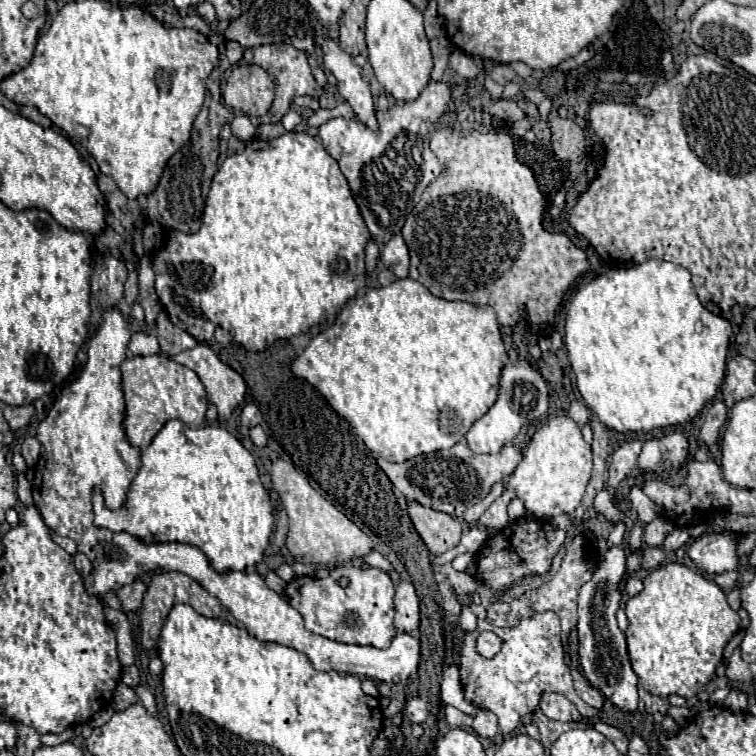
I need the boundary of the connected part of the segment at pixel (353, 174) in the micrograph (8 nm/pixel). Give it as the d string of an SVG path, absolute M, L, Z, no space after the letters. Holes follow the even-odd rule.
M432 82L424 88L418 100L394 106L386 112L378 110L378 132L370 130L360 120L346 118L332 118L318 128L324 148L346 176L364 224L378 244L386 244L394 234L400 234L406 216L420 202L426 186L442 172L438 158L428 148L426 126L434 124L444 114L448 102L450 86L444 82ZM388 140L394 140L390 142L390 150L386 150Z

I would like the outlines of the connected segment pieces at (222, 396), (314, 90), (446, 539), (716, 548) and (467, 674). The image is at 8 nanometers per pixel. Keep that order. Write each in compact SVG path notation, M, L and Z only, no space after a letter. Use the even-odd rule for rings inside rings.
M198 344L190 352L170 356L170 360L194 370L202 380L210 404L218 408L220 418L230 418L234 408L244 400L246 382L230 366L222 364L210 346Z
M266 44L266 46L254 46L254 48L248 48L242 56L242 64L255 64L262 66L272 78L274 78L274 84L276 84L276 98L274 98L274 104L270 108L270 114L272 114L272 120L278 122L282 120L282 116L290 110L292 106L292 100L296 96L322 96L322 88L316 84L314 76L312 76L312 70L308 66L308 58L306 58L306 52L297 50L290 44Z
M408 502L408 516L432 556L440 556L460 544L462 524L458 518L426 508L418 502Z
M704 534L696 538L688 546L688 556L700 570L708 572L710 576L734 570L738 566L736 544L732 536L724 534Z
M534 612L528 618L520 618L512 628L496 628L484 620L478 620L476 630L464 632L462 650L460 650L460 684L464 698L474 706L486 708L498 718L500 732L504 736L512 734L518 726L518 720L526 714L532 714L538 708L540 696L546 692L564 694L572 700L578 712L584 718L596 718L602 710L588 706L572 686L572 674L564 660L564 648L560 638L560 618L554 612ZM482 630L492 630L500 636L502 648L494 658L484 658L476 652L476 636Z

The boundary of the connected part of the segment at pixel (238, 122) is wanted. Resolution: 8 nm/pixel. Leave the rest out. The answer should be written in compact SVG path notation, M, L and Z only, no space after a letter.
M238 114L238 116L234 116L234 120L232 120L232 132L234 132L234 136L238 136L240 140L250 140L250 138L254 138L254 132L256 132L256 126L248 120L248 116L244 116L244 114Z

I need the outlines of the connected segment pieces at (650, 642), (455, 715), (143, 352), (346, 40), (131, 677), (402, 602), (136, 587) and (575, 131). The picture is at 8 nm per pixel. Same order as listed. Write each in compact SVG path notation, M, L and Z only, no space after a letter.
M664 562L644 578L644 590L626 602L628 654L640 686L652 696L696 696L714 676L724 646L740 630L740 616L728 606L714 580L694 568Z
M446 706L444 712L446 712L446 722L448 722L452 728L464 728L464 730L466 730L466 726L470 726L470 716L466 716L464 712L460 712L458 708Z
M136 332L136 334L130 338L128 348L130 348L132 354L136 354L136 356L152 356L152 354L158 354L158 350L160 350L156 336L150 336L150 334L146 334L146 332Z
M354 4L340 18L340 46L350 56L358 56L366 52L364 20L366 20L366 10L360 12Z
M135 665L124 667L122 670L121 679L127 686L135 688L141 681L138 668Z
M400 582L394 594L394 626L398 632L416 632L420 624L420 610L418 610L418 596L410 582Z
M132 582L128 586L122 586L116 596L122 602L122 610L124 612L132 612L138 610L142 606L142 596L146 592L146 586L142 582Z
M556 110L550 112L548 124L552 130L552 150L560 160L576 160L586 154L586 140L580 126L560 118Z

